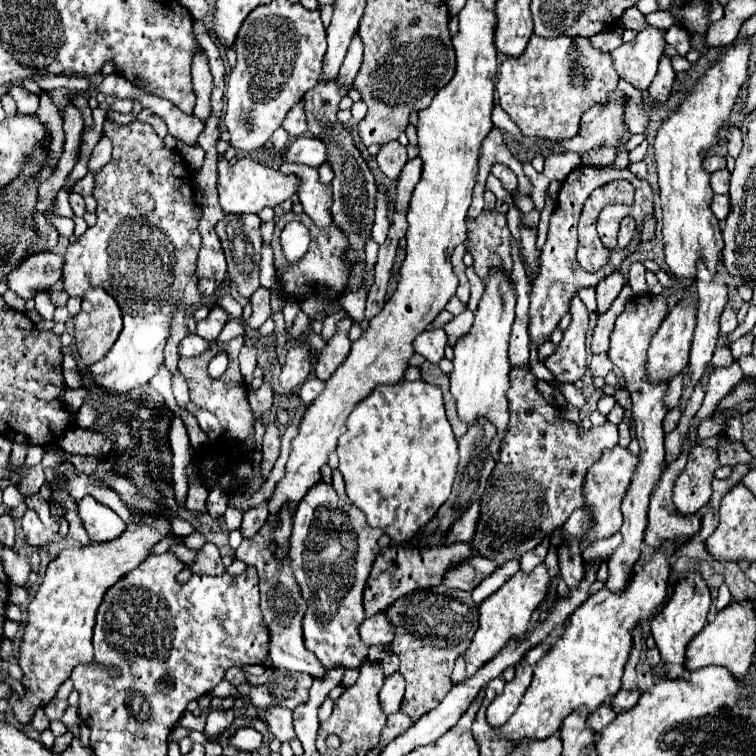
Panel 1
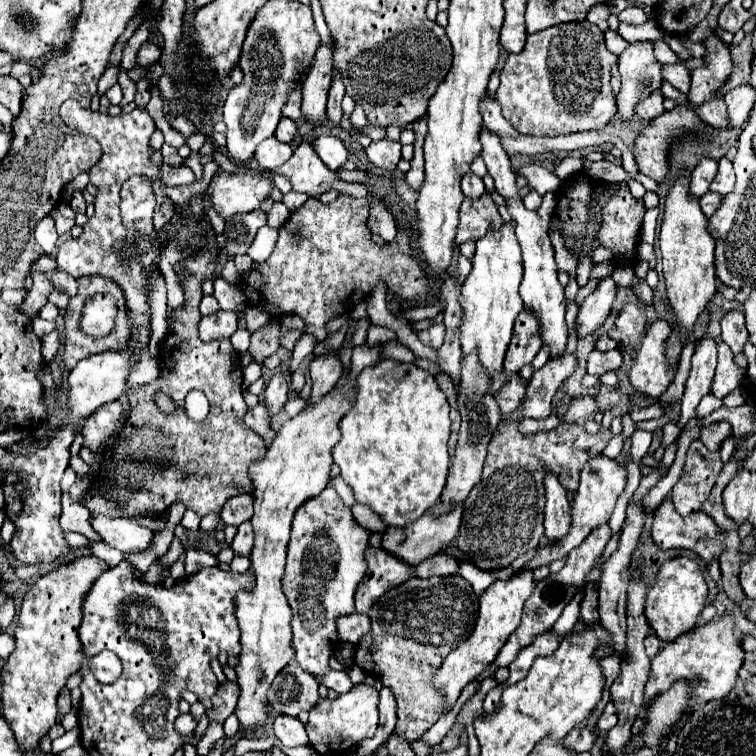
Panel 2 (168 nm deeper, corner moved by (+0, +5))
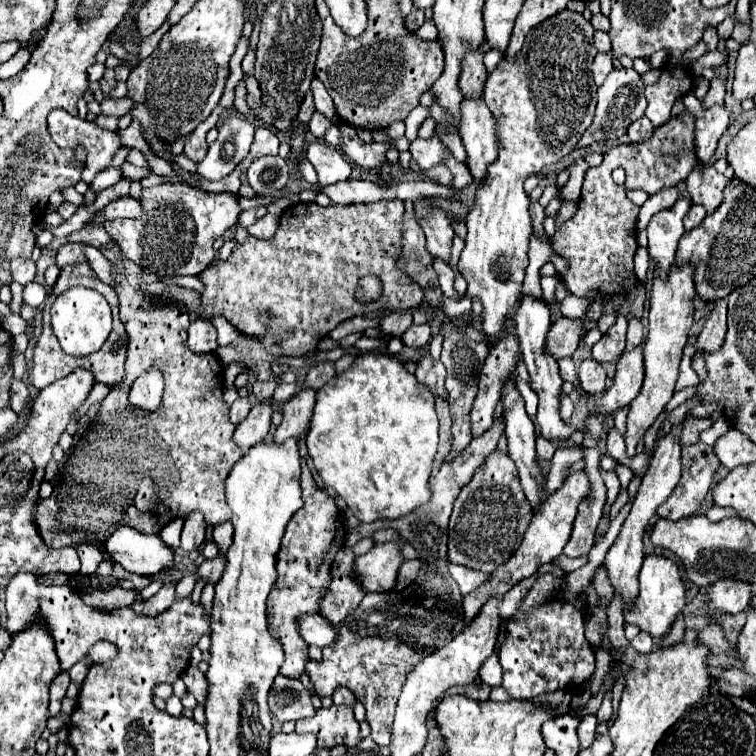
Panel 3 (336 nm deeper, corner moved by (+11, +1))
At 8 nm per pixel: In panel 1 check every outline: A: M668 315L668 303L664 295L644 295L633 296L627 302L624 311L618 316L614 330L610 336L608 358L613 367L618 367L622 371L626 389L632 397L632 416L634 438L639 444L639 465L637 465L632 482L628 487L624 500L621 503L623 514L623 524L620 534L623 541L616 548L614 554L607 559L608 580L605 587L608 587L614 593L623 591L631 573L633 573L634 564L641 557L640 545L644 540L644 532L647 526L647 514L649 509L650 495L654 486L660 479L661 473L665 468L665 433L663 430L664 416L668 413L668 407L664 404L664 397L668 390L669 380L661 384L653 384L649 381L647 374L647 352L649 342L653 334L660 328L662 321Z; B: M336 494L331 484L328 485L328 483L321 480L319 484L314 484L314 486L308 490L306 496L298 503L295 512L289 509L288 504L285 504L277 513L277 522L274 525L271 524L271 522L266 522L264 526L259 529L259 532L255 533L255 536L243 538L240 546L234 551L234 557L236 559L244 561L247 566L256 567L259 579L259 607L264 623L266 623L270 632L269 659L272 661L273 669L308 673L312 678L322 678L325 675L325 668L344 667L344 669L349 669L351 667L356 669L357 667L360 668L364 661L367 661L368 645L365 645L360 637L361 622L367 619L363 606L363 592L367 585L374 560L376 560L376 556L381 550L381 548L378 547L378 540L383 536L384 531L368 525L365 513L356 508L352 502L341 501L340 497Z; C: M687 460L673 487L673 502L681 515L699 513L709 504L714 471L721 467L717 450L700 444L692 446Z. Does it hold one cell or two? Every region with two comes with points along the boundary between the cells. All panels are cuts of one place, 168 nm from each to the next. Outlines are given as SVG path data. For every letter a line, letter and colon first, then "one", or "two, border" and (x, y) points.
A: one
B: two, border (293, 512), (288, 559), (292, 575), (307, 604), (301, 625), (303, 643), (325, 667)
C: one

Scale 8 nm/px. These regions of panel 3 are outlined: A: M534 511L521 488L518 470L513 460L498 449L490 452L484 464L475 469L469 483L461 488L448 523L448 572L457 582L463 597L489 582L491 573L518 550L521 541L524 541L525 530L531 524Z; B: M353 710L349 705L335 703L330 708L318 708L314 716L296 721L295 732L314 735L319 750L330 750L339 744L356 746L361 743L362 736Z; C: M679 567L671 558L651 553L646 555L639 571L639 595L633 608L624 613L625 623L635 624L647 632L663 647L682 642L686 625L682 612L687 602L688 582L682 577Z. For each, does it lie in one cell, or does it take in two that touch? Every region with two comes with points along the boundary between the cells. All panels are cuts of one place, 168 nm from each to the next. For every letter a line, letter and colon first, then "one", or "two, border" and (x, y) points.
A: two, border (448, 561), (450, 560), (472, 569), (490, 573)
B: one
C: two, border (681, 615), (674, 620), (668, 631), (658, 640)

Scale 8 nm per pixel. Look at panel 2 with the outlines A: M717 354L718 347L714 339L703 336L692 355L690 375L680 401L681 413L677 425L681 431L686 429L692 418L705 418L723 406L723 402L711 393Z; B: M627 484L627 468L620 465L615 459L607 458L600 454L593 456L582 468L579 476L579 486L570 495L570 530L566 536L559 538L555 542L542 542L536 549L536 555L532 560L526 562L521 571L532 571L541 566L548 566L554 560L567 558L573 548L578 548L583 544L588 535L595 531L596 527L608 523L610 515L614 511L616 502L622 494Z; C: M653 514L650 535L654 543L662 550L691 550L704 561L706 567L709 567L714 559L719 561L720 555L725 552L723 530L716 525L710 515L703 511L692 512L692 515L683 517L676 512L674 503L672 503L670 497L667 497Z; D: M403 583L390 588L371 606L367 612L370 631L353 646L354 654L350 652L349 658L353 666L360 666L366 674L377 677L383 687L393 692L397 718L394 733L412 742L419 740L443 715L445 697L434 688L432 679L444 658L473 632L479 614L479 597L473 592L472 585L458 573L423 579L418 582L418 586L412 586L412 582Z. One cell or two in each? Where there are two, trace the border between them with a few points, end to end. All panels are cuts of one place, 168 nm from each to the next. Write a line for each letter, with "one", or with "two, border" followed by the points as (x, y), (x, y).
A: two, border (710, 393), (697, 404), (695, 409), (697, 416)
B: one
C: one
D: one

